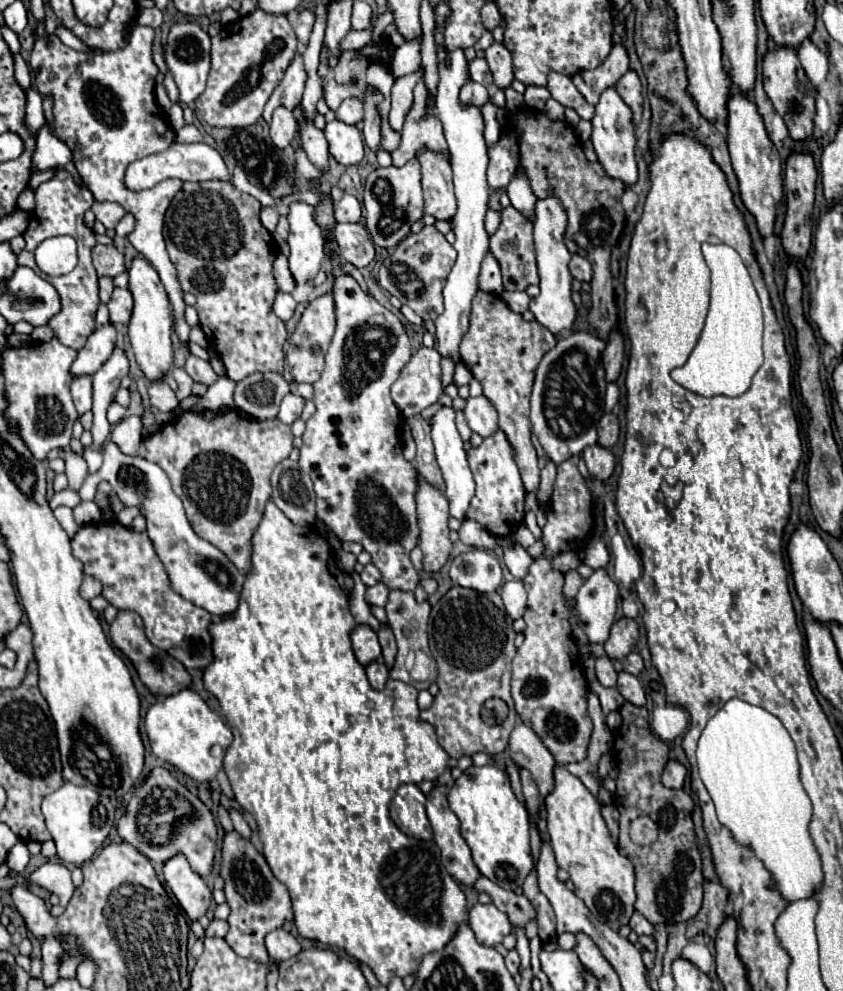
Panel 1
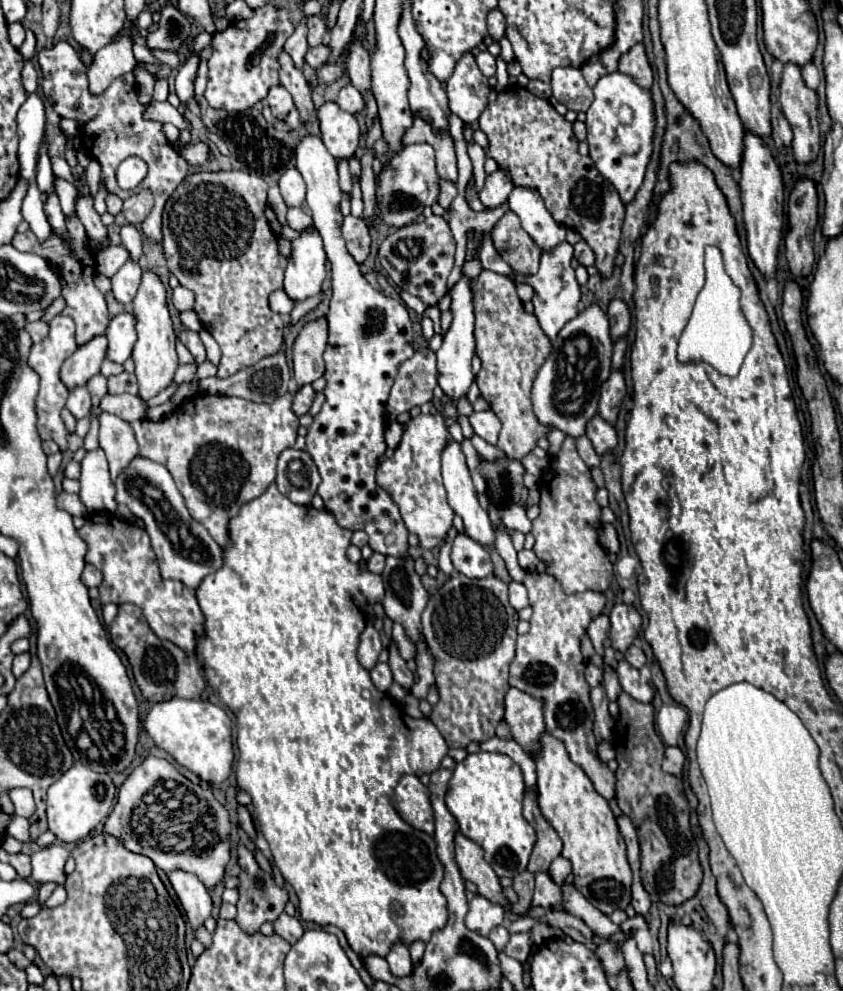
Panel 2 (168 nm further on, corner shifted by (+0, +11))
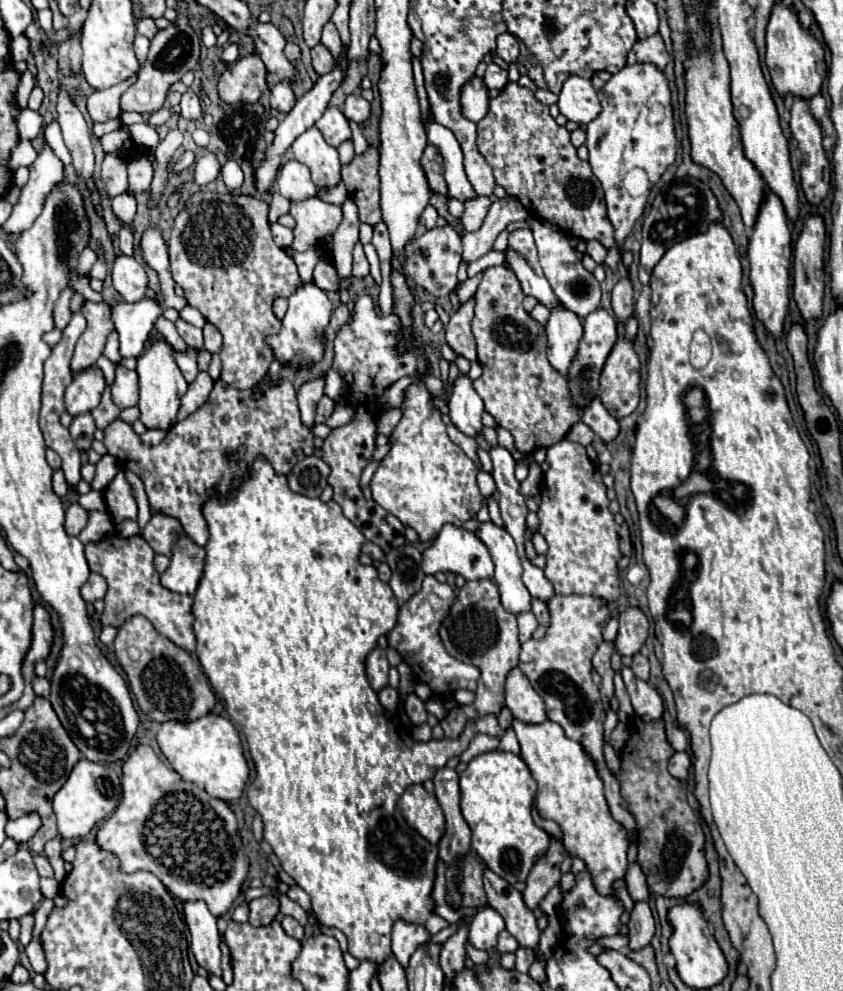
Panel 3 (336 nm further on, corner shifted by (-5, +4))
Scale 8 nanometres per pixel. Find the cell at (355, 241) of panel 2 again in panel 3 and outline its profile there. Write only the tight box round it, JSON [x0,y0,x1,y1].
[352,241,370,277]

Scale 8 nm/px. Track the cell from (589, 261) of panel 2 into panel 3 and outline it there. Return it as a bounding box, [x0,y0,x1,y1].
[586,241,606,265]

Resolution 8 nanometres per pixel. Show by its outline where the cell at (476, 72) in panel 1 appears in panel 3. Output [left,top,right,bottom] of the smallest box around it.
[484,63,508,91]

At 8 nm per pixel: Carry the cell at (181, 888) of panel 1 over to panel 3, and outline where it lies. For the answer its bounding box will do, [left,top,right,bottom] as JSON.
[184,901,222,975]

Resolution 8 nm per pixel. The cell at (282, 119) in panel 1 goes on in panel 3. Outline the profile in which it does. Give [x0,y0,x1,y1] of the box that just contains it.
[270,83,296,115]

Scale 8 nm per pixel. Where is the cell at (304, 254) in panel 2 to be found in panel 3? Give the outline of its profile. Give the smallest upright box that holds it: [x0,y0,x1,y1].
[268,281,332,367]

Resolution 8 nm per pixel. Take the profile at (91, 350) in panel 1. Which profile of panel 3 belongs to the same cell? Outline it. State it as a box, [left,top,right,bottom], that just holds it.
[66,365,104,417]

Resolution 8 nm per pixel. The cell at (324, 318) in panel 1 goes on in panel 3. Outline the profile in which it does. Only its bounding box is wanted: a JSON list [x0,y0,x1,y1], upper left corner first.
[298,377,324,427]

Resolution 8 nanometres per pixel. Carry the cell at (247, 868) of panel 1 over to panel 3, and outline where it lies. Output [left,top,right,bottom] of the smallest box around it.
[248,895,280,927]

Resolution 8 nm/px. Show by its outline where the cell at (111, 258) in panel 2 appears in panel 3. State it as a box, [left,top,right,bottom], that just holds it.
[118,225,134,257]

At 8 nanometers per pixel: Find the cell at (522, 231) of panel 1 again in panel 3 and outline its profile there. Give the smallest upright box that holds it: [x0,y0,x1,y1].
[508,229,544,277]

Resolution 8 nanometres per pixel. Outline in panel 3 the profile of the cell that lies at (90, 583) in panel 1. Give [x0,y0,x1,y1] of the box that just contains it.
[82,573,106,603]

